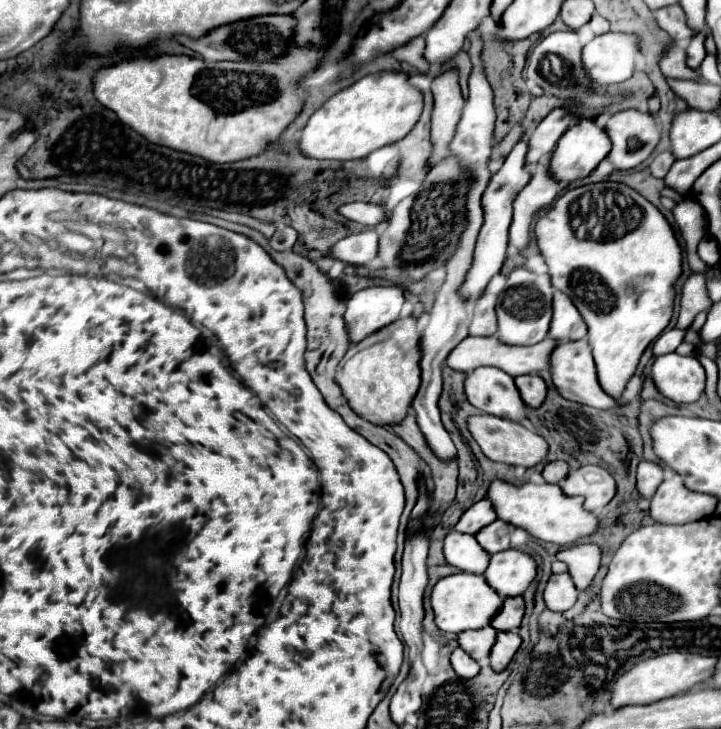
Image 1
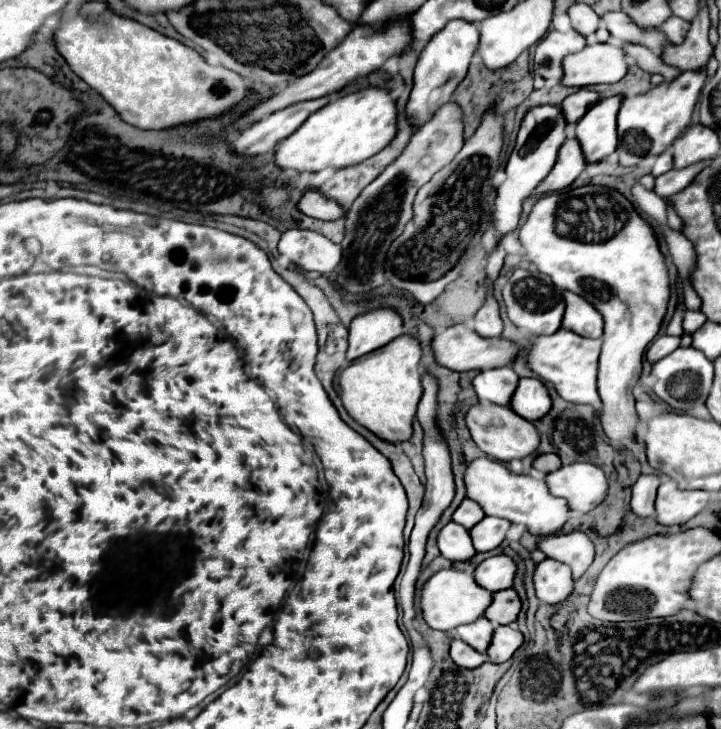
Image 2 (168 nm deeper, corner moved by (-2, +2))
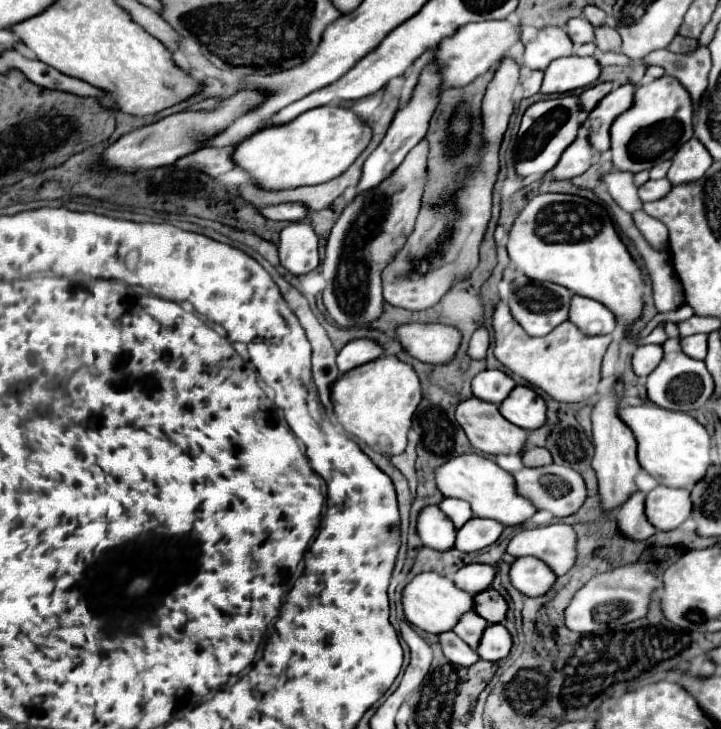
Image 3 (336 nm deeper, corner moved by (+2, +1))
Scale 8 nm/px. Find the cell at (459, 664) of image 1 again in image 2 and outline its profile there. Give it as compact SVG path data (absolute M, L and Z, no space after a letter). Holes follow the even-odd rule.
M454 639L454 641L452 641L450 657L452 657L452 661L454 661L458 667L464 667L464 669L476 669L476 667L480 667L480 665L486 661L484 655L476 653L470 645L466 645L466 643L460 641L460 639Z

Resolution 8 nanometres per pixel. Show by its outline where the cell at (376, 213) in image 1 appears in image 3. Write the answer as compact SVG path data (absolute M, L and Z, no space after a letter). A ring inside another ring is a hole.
M278 204L278 206L264 206L258 210L264 218L268 220L288 220L288 222L298 222L302 220L308 210L304 210L304 206L300 204Z

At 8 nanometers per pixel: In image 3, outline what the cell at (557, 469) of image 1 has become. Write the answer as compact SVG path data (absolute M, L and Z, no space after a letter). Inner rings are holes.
M530 448L530 450L524 450L522 462L524 462L524 466L536 468L536 466L552 464L552 456L550 456L550 452L546 448Z

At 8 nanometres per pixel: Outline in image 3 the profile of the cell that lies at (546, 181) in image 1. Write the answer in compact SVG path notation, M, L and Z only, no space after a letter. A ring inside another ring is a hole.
M580 130L576 142L572 142L572 146L568 146L568 150L564 150L560 162L556 164L556 168L546 176L550 180L564 180L564 178L574 178L584 174L590 168L594 150L588 142L588 130Z

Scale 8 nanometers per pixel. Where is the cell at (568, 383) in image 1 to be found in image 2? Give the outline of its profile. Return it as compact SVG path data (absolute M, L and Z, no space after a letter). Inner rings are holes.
M558 329L554 335L544 335L544 337L536 339L536 343L530 351L530 357L528 357L528 365L540 379L550 381L564 401L588 403L588 405L600 409L602 399L600 399L598 387L596 387L600 345L602 345L602 339L586 339L572 331Z

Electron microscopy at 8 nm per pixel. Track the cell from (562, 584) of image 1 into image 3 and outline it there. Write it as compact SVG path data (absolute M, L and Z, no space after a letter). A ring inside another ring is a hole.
M516 558L510 566L510 582L516 590L520 590L524 596L544 596L550 588L556 576L544 562L538 562L538 558Z

